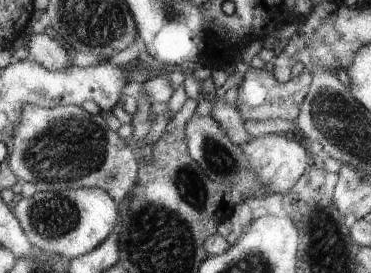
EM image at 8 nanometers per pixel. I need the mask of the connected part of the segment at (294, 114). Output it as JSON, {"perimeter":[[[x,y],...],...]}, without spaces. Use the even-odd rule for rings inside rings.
{"perimeter":[[[249,68],[244,75],[241,84],[238,86],[236,104],[238,112],[245,121],[261,122],[261,120],[281,119],[292,122],[297,121],[301,113],[301,106],[304,99],[308,96],[313,74],[304,71],[299,76],[294,76],[288,84],[280,84],[278,78],[268,70]]]}

